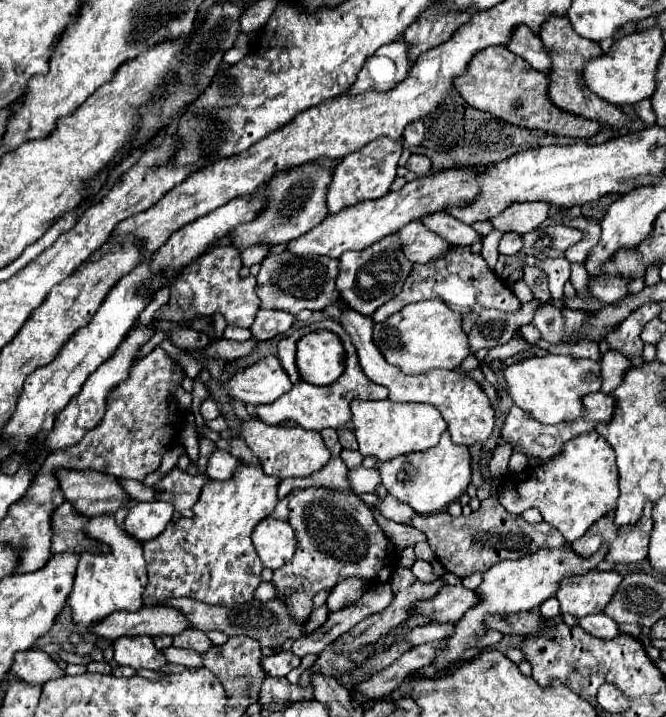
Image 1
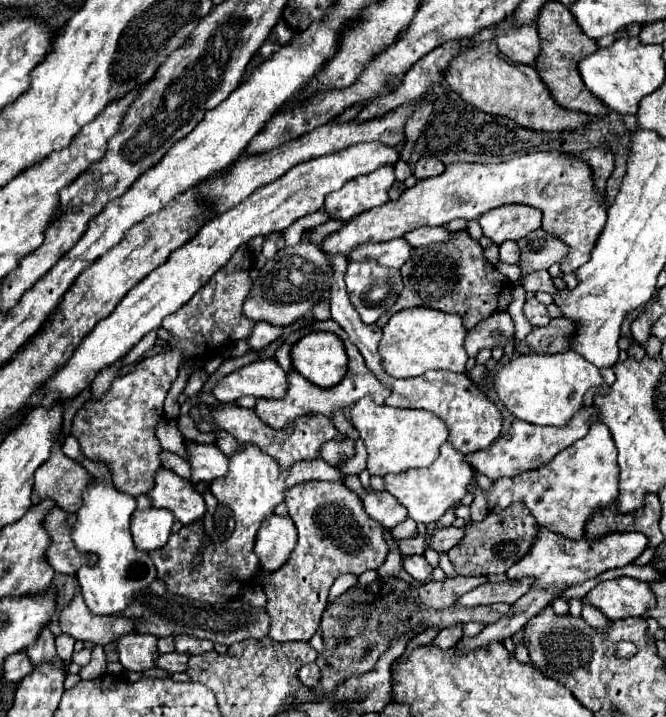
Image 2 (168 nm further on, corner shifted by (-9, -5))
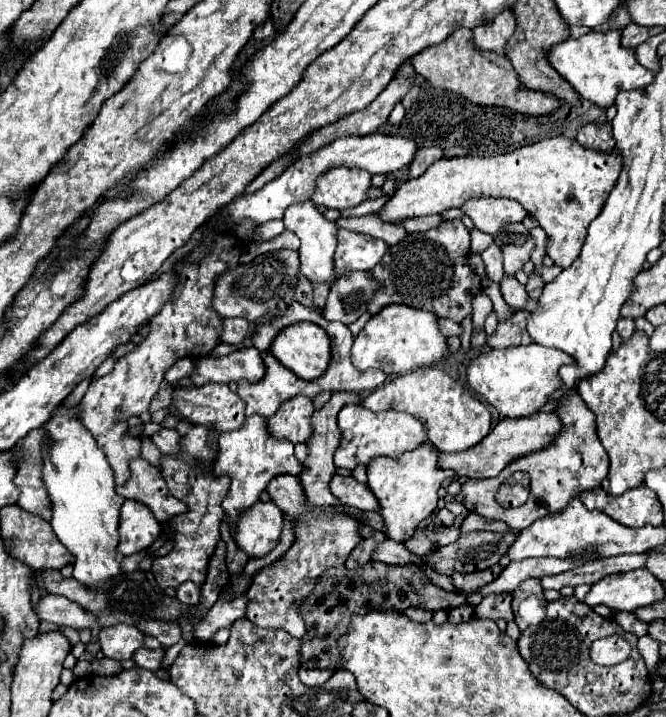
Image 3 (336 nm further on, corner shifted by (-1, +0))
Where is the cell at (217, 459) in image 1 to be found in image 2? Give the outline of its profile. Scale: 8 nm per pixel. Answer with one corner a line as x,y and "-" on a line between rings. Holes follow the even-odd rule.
190,444
190,466
192,480
190,482
212,482
216,478
226,476
228,472
228,456
220,452
214,444

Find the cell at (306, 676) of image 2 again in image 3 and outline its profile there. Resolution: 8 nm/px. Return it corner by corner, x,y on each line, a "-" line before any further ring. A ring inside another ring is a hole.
300,667
300,681
308,687
322,687
330,677
334,675
334,669
304,669

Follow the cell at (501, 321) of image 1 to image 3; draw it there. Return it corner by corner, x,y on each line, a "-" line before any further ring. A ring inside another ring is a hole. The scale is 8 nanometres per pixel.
438,319
438,329
442,331
444,337
452,337
452,335
462,335
462,327
458,323
454,323
452,319

